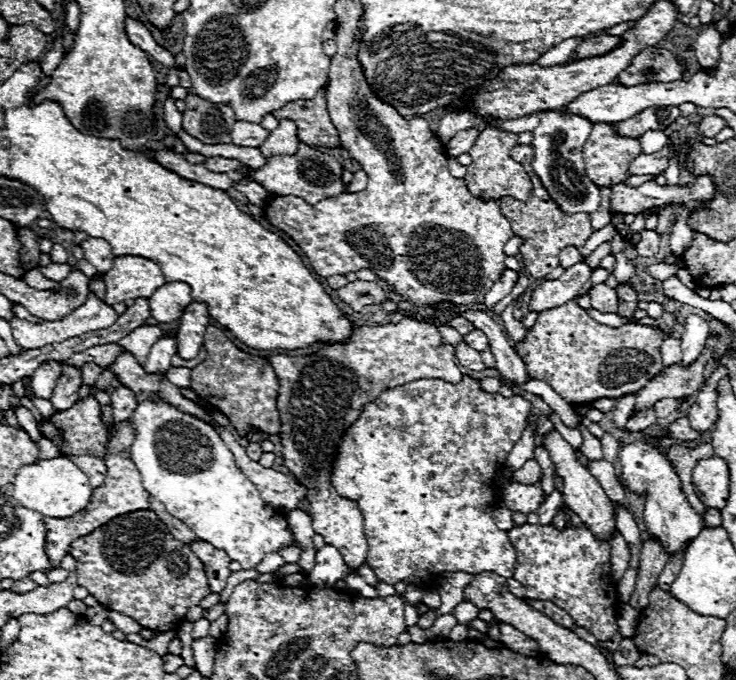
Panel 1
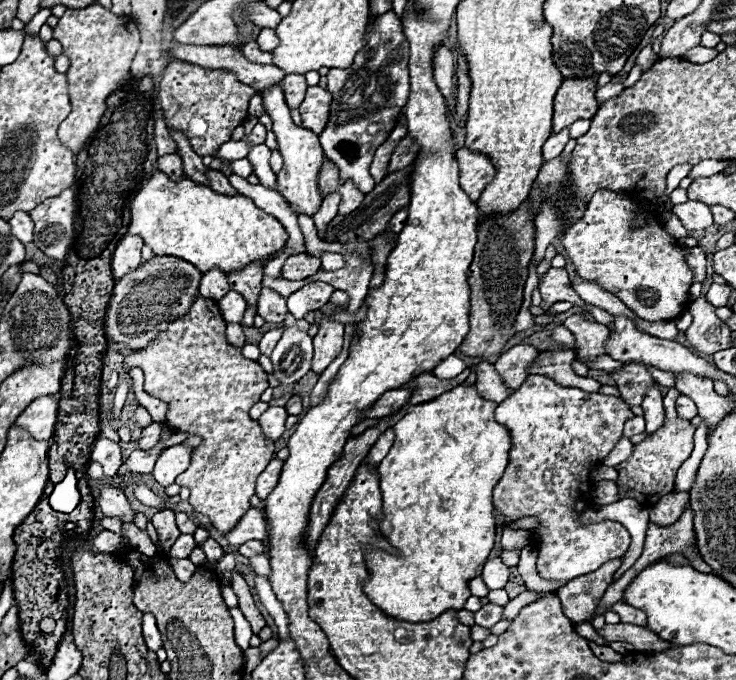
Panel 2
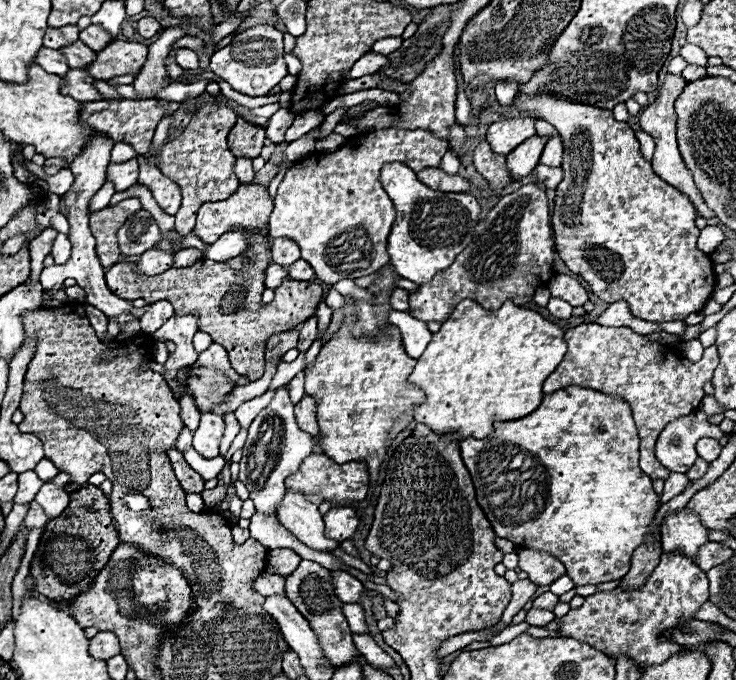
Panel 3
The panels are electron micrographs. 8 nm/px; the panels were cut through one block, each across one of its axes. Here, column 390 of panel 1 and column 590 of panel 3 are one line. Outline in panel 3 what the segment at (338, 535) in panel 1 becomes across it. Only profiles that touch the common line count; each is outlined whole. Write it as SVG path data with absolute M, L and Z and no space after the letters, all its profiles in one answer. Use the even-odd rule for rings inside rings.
M578 324L576 328L568 330L564 334L564 342L568 346L568 352L566 352L564 360L560 362L560 366L544 380L544 386L542 386L544 394L556 392L556 390L566 388L566 386L584 386L584 388L594 388L594 390L600 390L606 394L616 394L616 396L624 398L632 408L632 416L634 416L634 422L636 422L636 428L640 434L640 468L652 480L656 480L656 478L666 480L670 472L664 466L660 466L660 462L654 458L656 438L670 420L680 418L680 416L688 416L692 410L696 410L700 406L702 398L706 396L702 392L702 386L712 380L714 368L718 364L716 346L706 348L702 360L692 364L684 356L674 354L668 346L664 346L660 342L652 342L648 336L632 332L628 326L614 328L614 326L600 326L600 324Z

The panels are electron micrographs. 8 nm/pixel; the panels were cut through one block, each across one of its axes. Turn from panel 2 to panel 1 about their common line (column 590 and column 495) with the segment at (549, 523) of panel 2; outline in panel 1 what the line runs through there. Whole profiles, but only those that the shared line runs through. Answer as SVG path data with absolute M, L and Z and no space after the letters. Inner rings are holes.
M464 376L462 382L458 384L448 384L438 378L424 378L416 382L408 382L404 386L396 386L390 390L384 390L374 402L366 404L360 420L356 420L350 430L346 430L338 456L334 460L334 472L332 472L332 486L342 498L350 498L358 502L358 508L364 516L364 536L368 542L368 556L366 562L378 576L378 580L384 580L386 584L412 584L416 588L426 588L434 576L442 572L470 572L470 574L480 574L480 572L496 572L504 578L512 578L514 572L514 560L516 560L516 550L510 544L508 532L500 530L494 520L492 512L498 506L498 496L496 496L496 484L494 476L500 468L504 468L504 458L510 454L510 448L520 440L524 428L526 428L526 418L530 416L530 402L524 400L522 396L510 396L504 398L500 394L488 394L480 390L478 380Z

